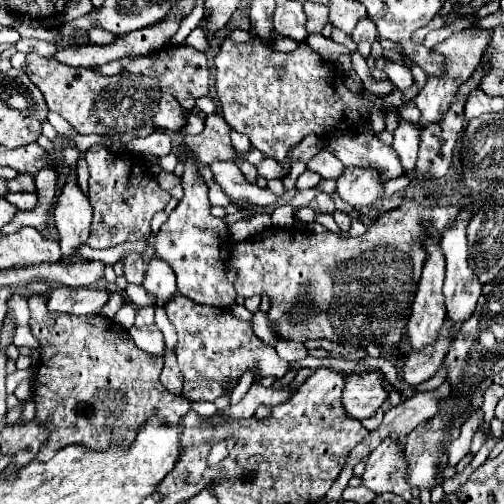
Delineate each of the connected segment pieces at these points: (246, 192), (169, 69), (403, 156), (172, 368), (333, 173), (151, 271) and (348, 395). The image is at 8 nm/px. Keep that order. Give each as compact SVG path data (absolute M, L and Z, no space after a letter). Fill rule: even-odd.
M232 161L212 163L210 169L216 177L216 183L222 187L222 191L230 199L246 199L248 203L258 205L258 207L268 207L278 201L278 195L272 193L270 189L262 189L256 183L248 183L244 175L240 173L238 165Z
M166 47L152 57L152 69L162 81L162 91L170 91L184 109L192 109L198 97L208 95L210 71L206 55L192 47Z
M400 119L398 129L394 131L394 151L398 153L402 165L406 171L414 171L416 167L416 159L418 159L418 135L420 131L416 129L416 125Z
M165 348L164 355L164 367L160 375L160 381L164 388L174 395L182 395L183 388L183 376L178 369L178 363L176 363L176 355L170 353Z
M322 149L318 155L314 155L310 161L308 161L308 169L316 171L322 175L322 179L338 179L338 175L344 173L344 167L342 161L338 157L334 157L334 153L330 153L328 149Z
M152 259L150 261L142 285L144 285L144 289L150 295L156 297L154 307L166 307L166 303L176 293L176 287L174 287L174 271L170 271L170 267L166 267L166 263L162 263L158 259Z
M346 373L342 407L352 419L366 419L388 399L380 373Z

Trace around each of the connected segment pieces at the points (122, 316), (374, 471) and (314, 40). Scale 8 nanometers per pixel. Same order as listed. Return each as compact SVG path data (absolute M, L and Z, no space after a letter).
M125 302L123 306L116 313L114 320L118 319L118 323L124 328L129 329L134 326L136 317L136 311L133 308L132 303Z
M386 437L368 457L362 481L378 495L392 491L406 501L412 501L412 489L406 483L408 459L398 437Z
M308 33L306 45L314 49L324 61L330 61L330 63L336 63L340 55L352 55L352 51L348 51L344 45L332 39L326 39L322 33Z

